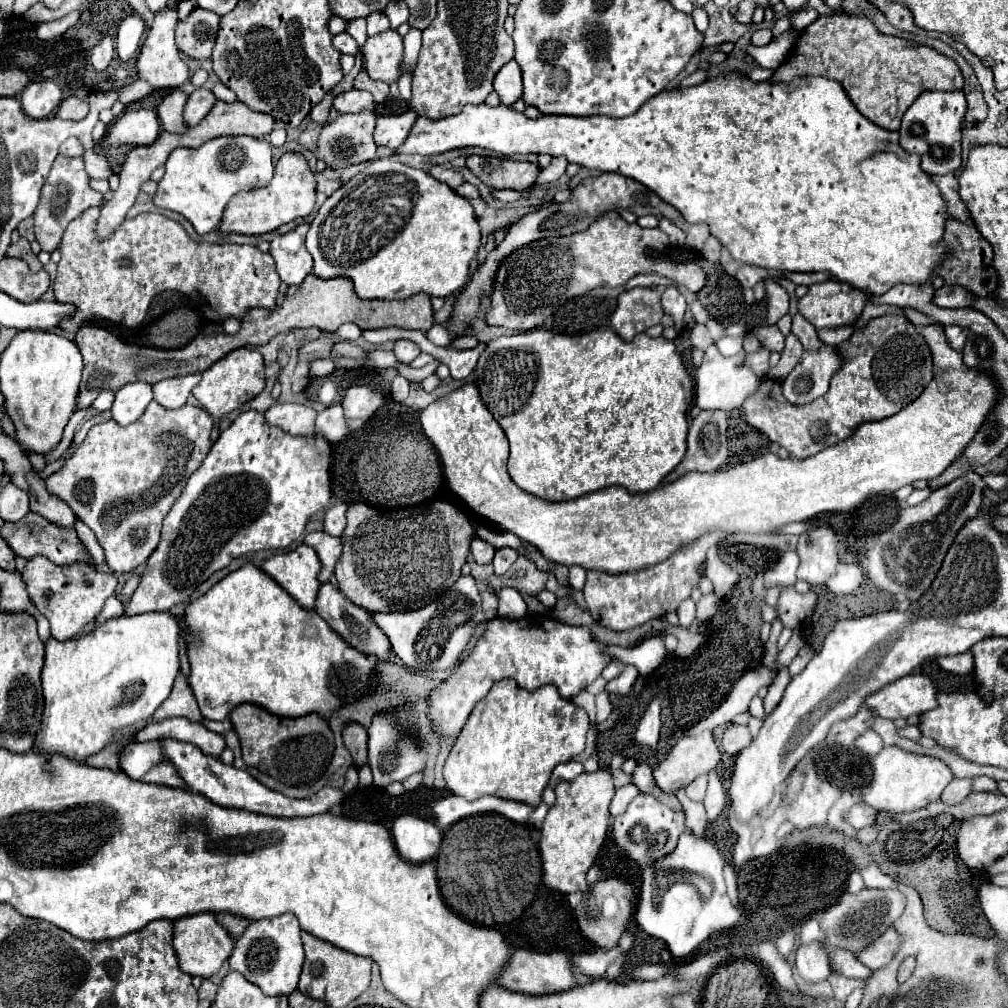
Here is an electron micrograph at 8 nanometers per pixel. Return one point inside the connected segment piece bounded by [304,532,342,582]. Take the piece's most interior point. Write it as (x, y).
(328, 548)

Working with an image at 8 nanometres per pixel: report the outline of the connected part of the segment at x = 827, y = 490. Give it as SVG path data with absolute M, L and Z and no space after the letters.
M940 324L918 326L918 332L926 338L926 344L930 346L936 374L926 386L924 394L898 414L880 422L862 424L852 434L852 438L846 438L836 446L830 446L806 460L784 460L776 454L764 454L730 470L720 470L714 474L684 474L682 478L646 494L632 494L620 486L610 486L570 502L546 502L542 498L526 494L510 480L506 472L508 442L504 430L498 426L490 410L482 406L482 400L478 398L478 388L472 382L462 384L460 388L444 394L440 400L430 404L420 414L420 424L424 436L430 440L438 454L444 482L470 506L472 512L498 524L502 530L512 532L518 538L538 546L542 556L554 564L578 564L586 570L602 570L606 574L636 572L640 568L650 568L658 562L664 562L676 550L690 546L690 542L712 530L772 534L790 522L812 520L822 512L852 512L862 506L868 496L892 494L898 488L916 482L918 478L938 478L962 454L970 438L978 432L986 414L994 406L998 392L986 374L964 366L962 352L956 352L948 346Z

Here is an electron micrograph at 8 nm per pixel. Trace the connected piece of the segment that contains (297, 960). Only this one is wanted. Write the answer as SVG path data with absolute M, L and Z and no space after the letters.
M282 914L268 920L252 922L238 938L232 956L228 960L230 970L240 972L246 980L254 982L268 996L290 994L298 986L300 970L304 964L304 950L300 942L300 926L294 914Z

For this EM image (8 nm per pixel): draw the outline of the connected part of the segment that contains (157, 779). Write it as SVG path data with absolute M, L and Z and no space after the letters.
M160 762L158 766L154 766L144 778L144 782L152 782L152 784L164 784L164 786L174 786L174 788L186 788L186 782L182 782L182 778L178 778L174 766L170 766L170 762Z

